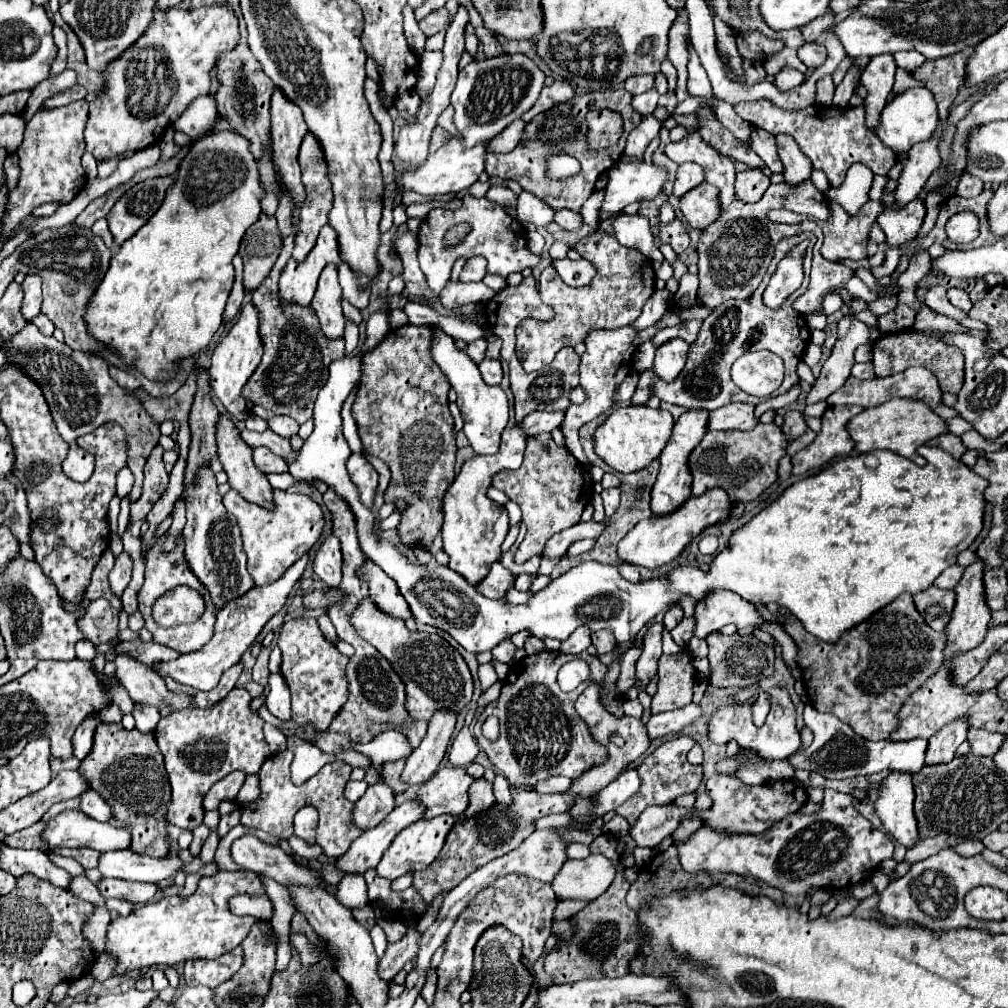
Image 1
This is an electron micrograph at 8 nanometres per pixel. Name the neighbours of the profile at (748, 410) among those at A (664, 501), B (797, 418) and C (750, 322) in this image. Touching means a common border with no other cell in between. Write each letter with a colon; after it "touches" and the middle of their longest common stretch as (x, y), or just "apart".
A: touches (707, 421)
B: apart
C: touches (733, 402)

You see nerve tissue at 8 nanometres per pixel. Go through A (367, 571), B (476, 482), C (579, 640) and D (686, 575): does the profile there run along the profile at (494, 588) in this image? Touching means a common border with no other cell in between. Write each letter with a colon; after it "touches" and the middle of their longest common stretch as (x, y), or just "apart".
A: apart
B: touches (488, 572)
C: apart
D: touches (484, 595)

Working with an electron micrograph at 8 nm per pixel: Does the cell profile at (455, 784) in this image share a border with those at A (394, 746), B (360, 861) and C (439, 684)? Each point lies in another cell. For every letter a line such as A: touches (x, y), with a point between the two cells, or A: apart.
A: apart
B: touches (422, 805)
C: apart

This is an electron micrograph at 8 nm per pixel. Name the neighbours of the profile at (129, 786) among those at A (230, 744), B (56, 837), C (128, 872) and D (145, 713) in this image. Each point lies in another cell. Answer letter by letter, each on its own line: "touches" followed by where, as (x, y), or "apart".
A: touches (167, 775)
B: touches (125, 829)
C: touches (147, 854)
D: touches (143, 732)

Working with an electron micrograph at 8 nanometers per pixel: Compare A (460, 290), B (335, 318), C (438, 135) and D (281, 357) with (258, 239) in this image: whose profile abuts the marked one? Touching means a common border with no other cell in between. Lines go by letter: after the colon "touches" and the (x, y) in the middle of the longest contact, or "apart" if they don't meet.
A: apart
B: apart
C: apart
D: touches (276, 257)

